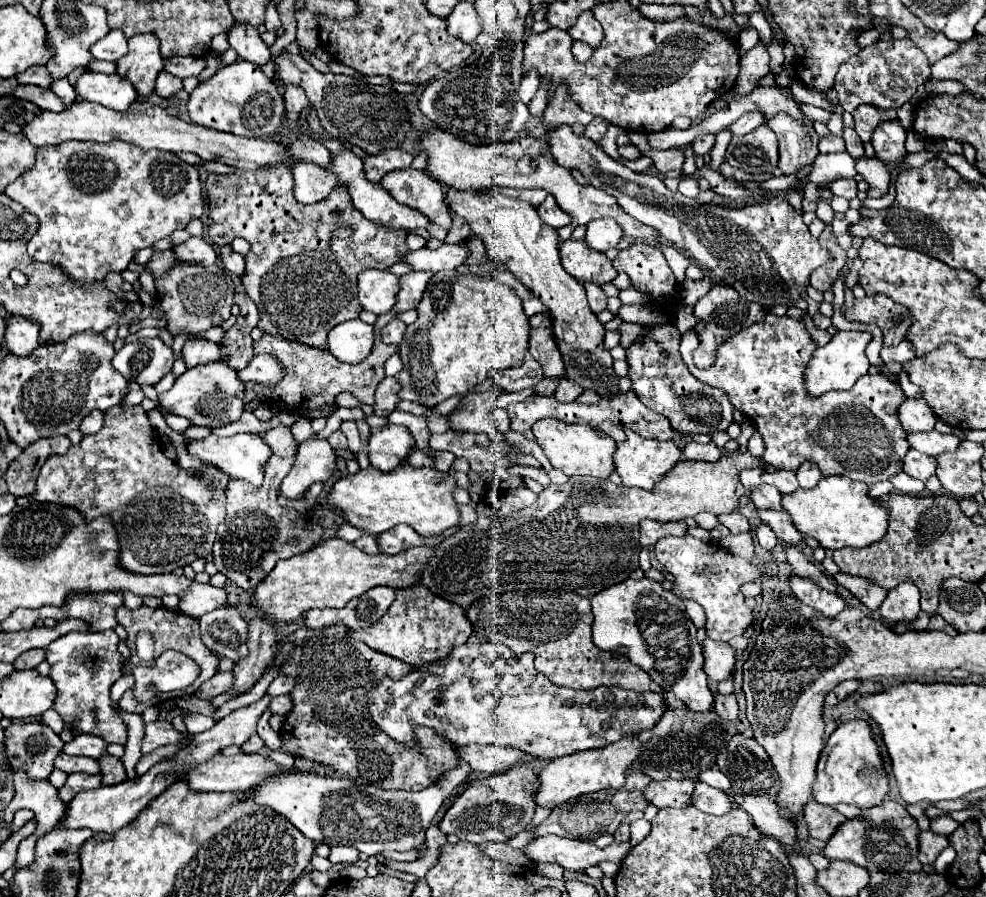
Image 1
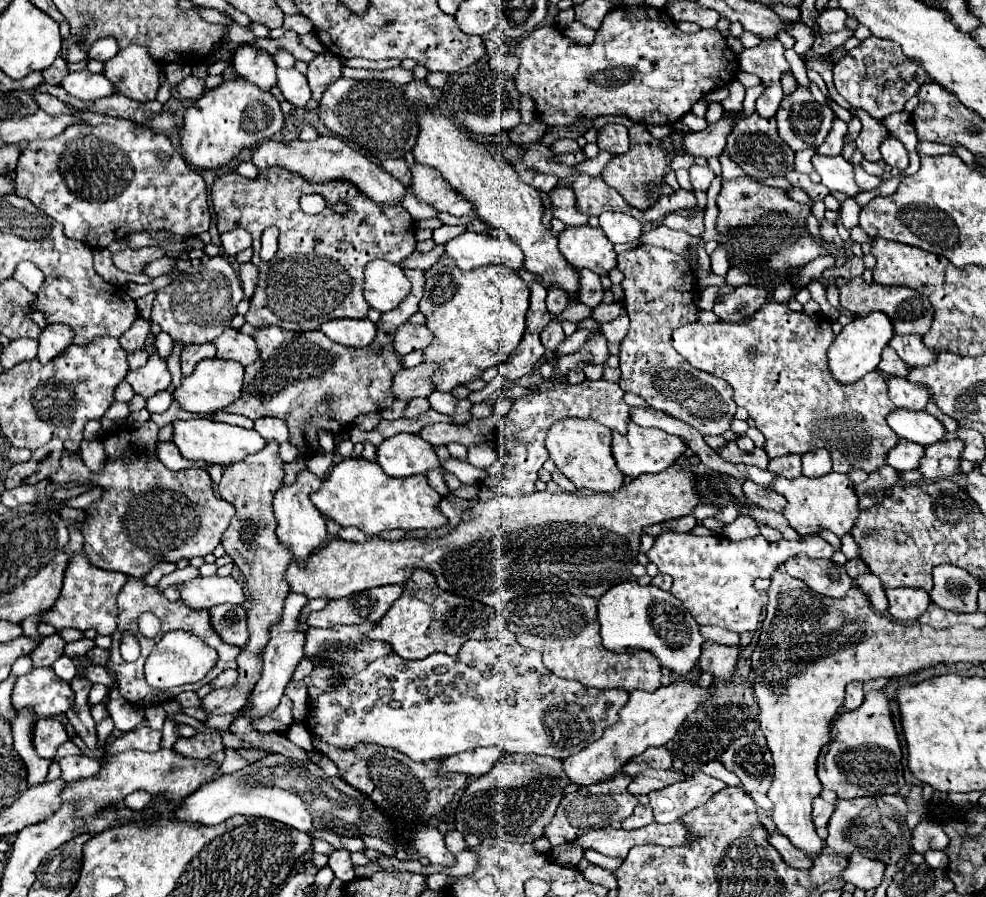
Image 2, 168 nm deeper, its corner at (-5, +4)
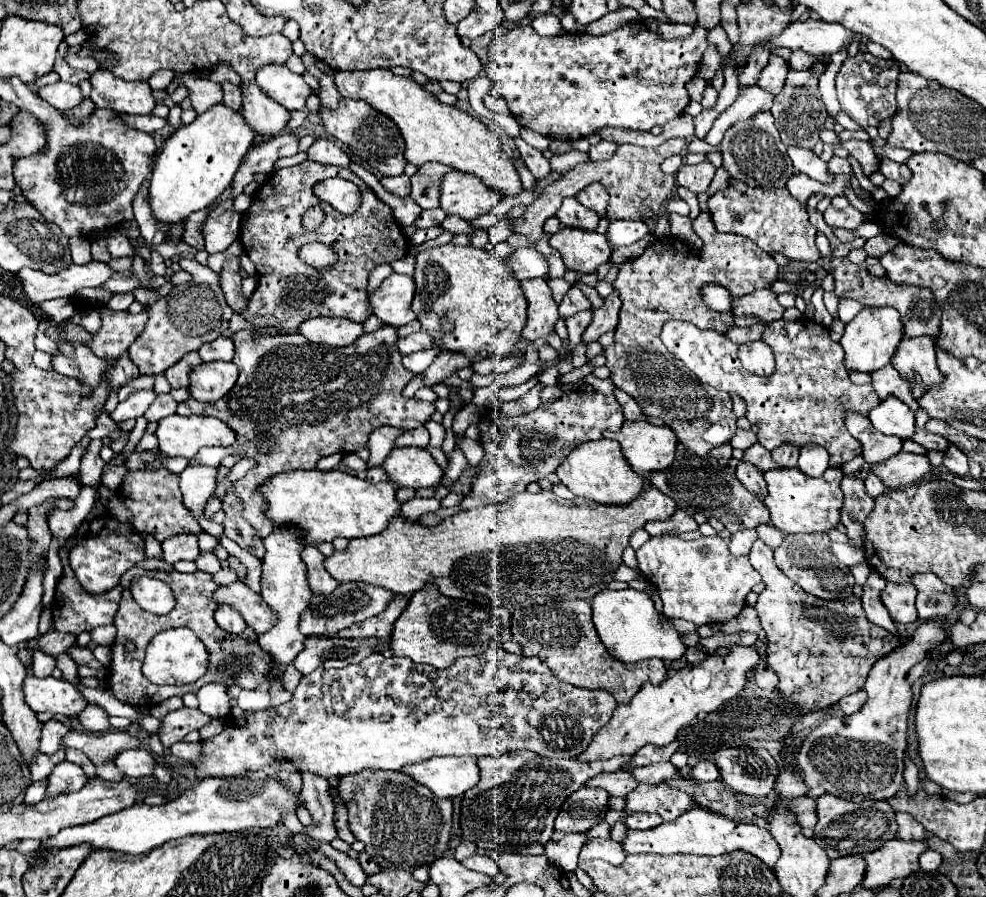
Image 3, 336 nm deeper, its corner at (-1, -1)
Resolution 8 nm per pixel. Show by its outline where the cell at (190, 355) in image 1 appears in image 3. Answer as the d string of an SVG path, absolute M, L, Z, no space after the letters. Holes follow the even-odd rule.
M187 353L187 357L183 357L183 361L179 361L179 365L173 365L171 369L167 369L165 377L169 381L171 387L187 387L189 385L189 371L193 367L197 367L199 363L203 363L199 353Z

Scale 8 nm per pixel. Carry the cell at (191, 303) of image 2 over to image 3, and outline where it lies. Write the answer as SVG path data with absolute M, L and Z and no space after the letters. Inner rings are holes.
M183 259L181 267L187 269L193 279L189 283L175 285L169 295L147 307L149 319L145 329L129 347L129 357L137 363L141 375L163 373L185 353L197 351L203 343L215 341L229 327L229 319L235 313L225 301L223 289L219 285L219 275L215 271L191 259Z

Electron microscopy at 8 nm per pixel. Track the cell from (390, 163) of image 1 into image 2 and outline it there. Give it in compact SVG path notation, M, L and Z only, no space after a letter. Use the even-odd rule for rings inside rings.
M389 158L381 166L383 166L385 172L391 172L391 176L395 176L401 184L407 184L407 186L411 184L411 170L409 170L409 166L405 164L403 158L399 158L399 160Z

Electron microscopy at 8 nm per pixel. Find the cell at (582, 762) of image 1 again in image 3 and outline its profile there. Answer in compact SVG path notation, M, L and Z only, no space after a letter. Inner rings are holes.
M733 645L731 653L725 657L709 655L705 661L697 665L687 665L679 669L659 685L643 685L643 689L639 689L639 693L631 699L631 703L617 705L611 721L595 733L587 751L581 753L577 759L581 763L593 763L617 755L635 755L647 743L667 745L675 741L677 731L685 727L689 721L693 721L699 713L715 711L721 703L735 697L743 689L747 675L759 659L761 655L755 647Z

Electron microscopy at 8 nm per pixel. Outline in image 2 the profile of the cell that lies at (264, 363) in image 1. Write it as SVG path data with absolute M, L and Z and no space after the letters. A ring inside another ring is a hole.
M227 328L219 338L215 338L213 344L217 348L217 358L235 360L235 362L241 362L243 366L253 364L259 356L255 340L233 328Z

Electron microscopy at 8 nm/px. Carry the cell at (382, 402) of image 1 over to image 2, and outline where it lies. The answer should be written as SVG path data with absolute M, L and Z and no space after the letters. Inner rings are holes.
M419 364L415 368L401 370L393 382L395 398L409 402L417 396L429 396L435 390L435 384L431 384L431 376L435 372L439 372L439 364Z

